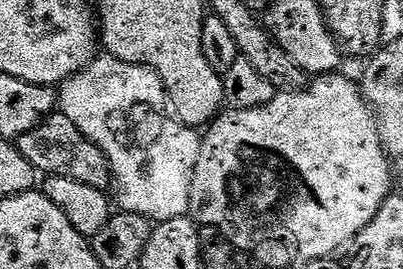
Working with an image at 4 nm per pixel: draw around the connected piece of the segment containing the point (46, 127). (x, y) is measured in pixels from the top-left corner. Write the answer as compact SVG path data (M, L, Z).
M50 114L30 132L18 137L16 145L20 153L28 157L35 172L42 174L43 171L43 176L59 175L103 189L111 186L112 176L106 162L106 155L92 140L84 137L84 133L80 133L80 129L76 129L76 125L72 125L72 121L68 121L68 117L64 114Z

